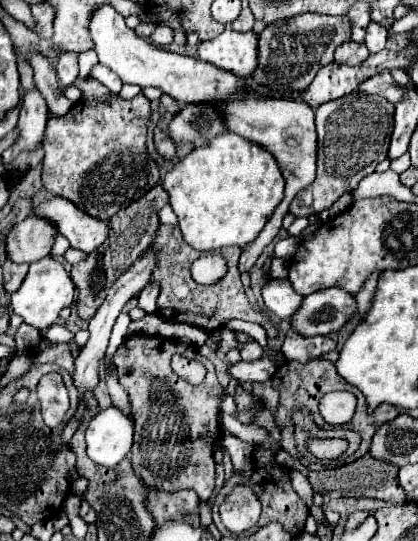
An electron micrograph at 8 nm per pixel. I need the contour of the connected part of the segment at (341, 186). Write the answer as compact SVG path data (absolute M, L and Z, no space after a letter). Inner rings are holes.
M348 94L334 102L316 108L316 130L318 130L318 176L316 180L300 190L292 204L292 216L318 216L330 208L342 194L352 192L358 182L372 174L376 164L388 156L390 134L394 126L394 104L386 98Z

